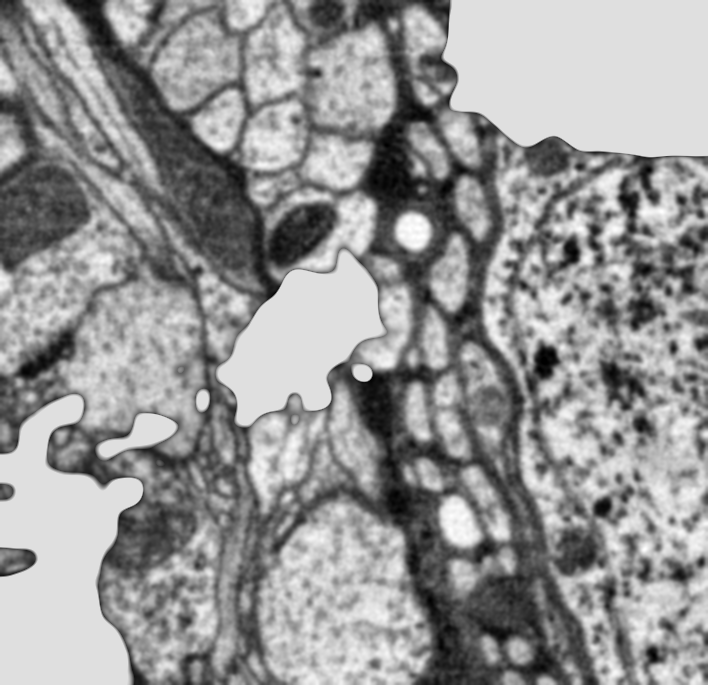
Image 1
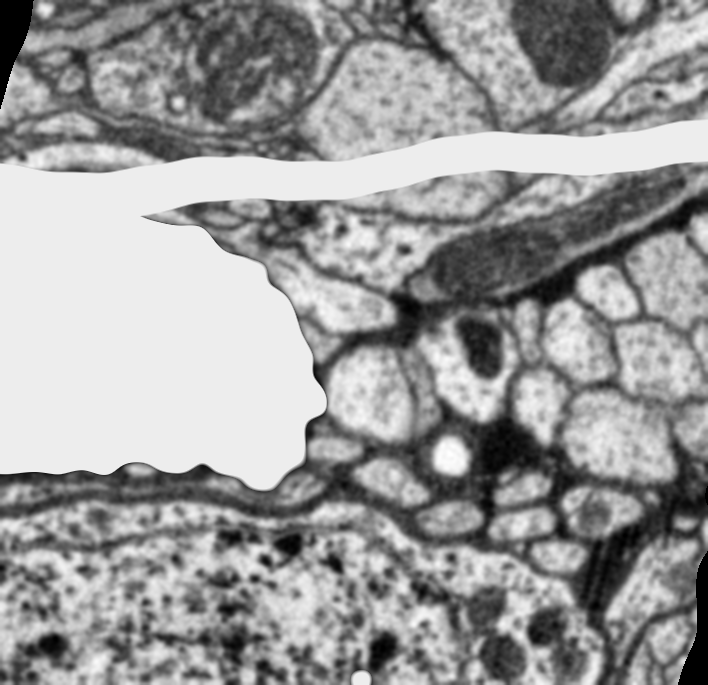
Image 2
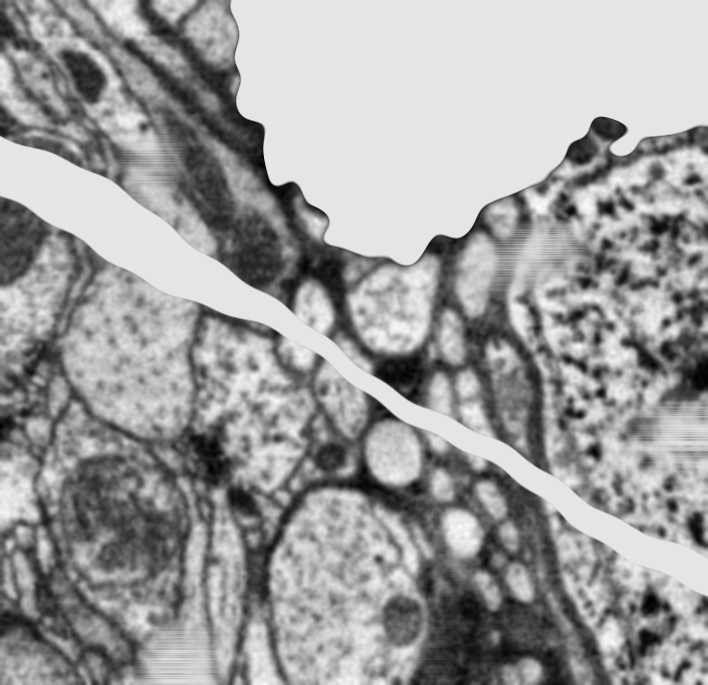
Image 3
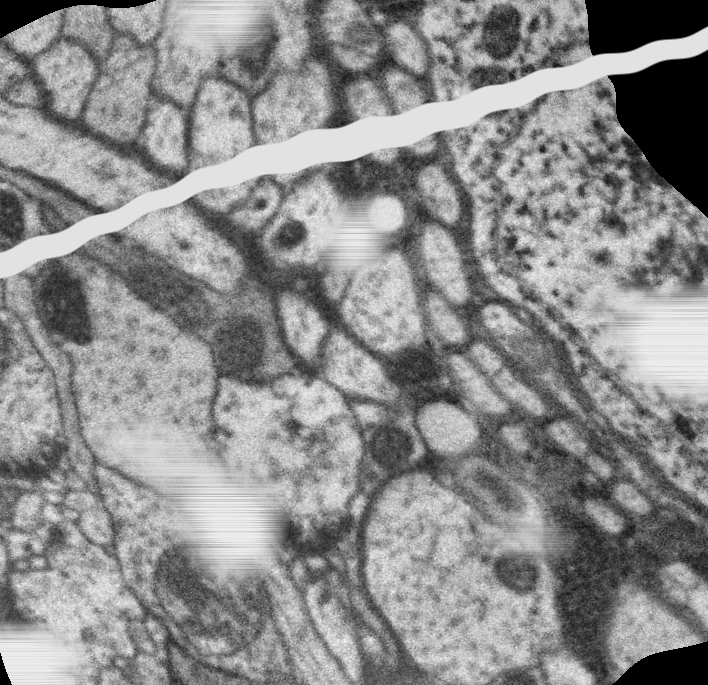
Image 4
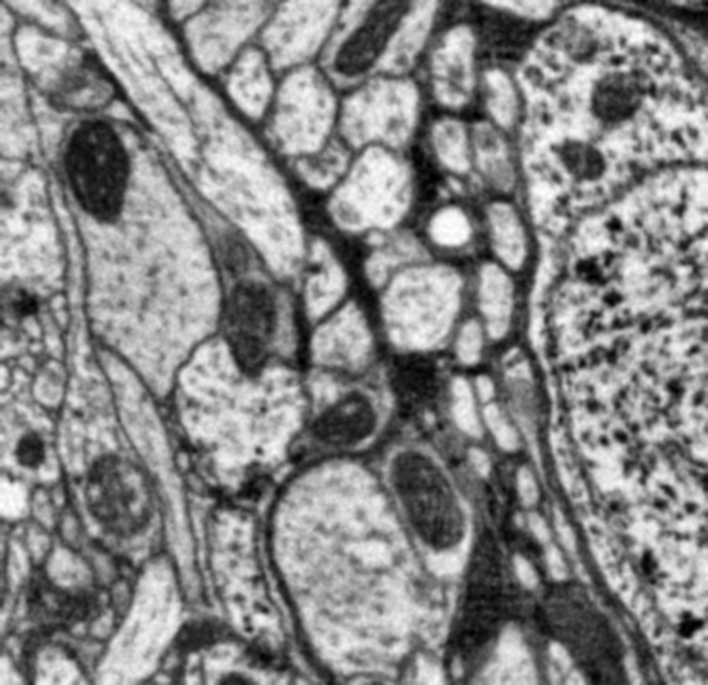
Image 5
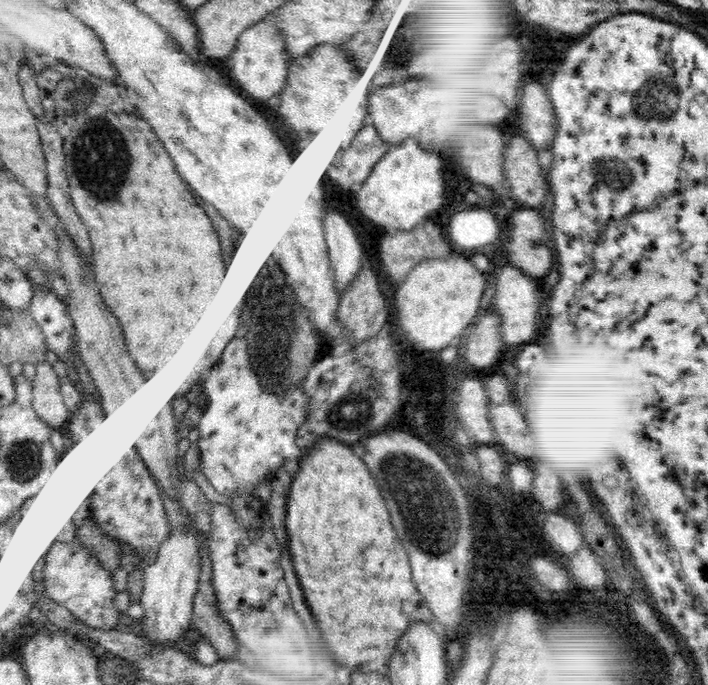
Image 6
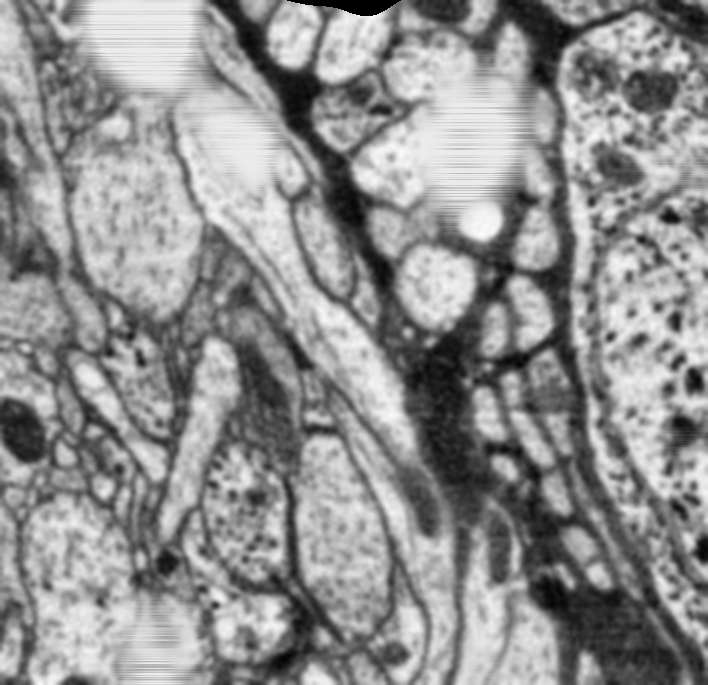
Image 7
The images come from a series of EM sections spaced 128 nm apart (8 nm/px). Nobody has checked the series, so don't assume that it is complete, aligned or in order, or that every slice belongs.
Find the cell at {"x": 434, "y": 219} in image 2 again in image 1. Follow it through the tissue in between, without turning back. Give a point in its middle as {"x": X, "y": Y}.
{"x": 138, "y": 368}

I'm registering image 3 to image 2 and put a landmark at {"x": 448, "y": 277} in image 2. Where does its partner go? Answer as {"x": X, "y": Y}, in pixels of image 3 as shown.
{"x": 260, "y": 256}

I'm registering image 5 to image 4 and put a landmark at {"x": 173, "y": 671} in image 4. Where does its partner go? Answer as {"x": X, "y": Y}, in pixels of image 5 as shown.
{"x": 55, "y": 557}

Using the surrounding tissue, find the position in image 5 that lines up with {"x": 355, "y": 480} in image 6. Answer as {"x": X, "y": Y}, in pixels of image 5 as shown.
{"x": 354, "y": 478}

